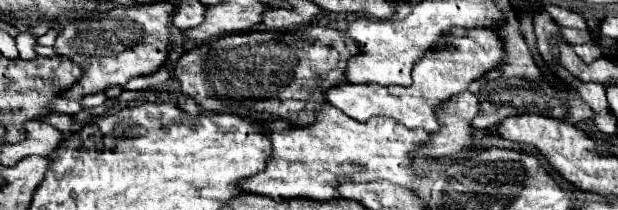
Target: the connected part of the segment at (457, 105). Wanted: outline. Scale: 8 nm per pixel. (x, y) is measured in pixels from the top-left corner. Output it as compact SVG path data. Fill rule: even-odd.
M462 92L450 98L450 102L442 104L438 108L438 122L442 122L440 130L430 134L430 142L426 146L420 146L416 150L416 156L426 156L426 158L438 158L438 156L456 156L462 150L466 150L472 142L472 118L478 114L478 98L472 92Z

